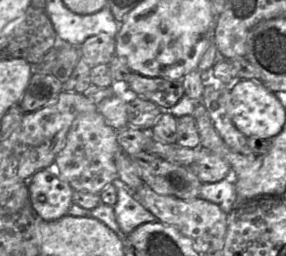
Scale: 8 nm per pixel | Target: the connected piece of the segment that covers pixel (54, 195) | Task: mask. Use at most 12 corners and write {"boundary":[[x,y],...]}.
{"boundary":[[54,168],[27,185],[43,220],[68,215],[74,190]]}

